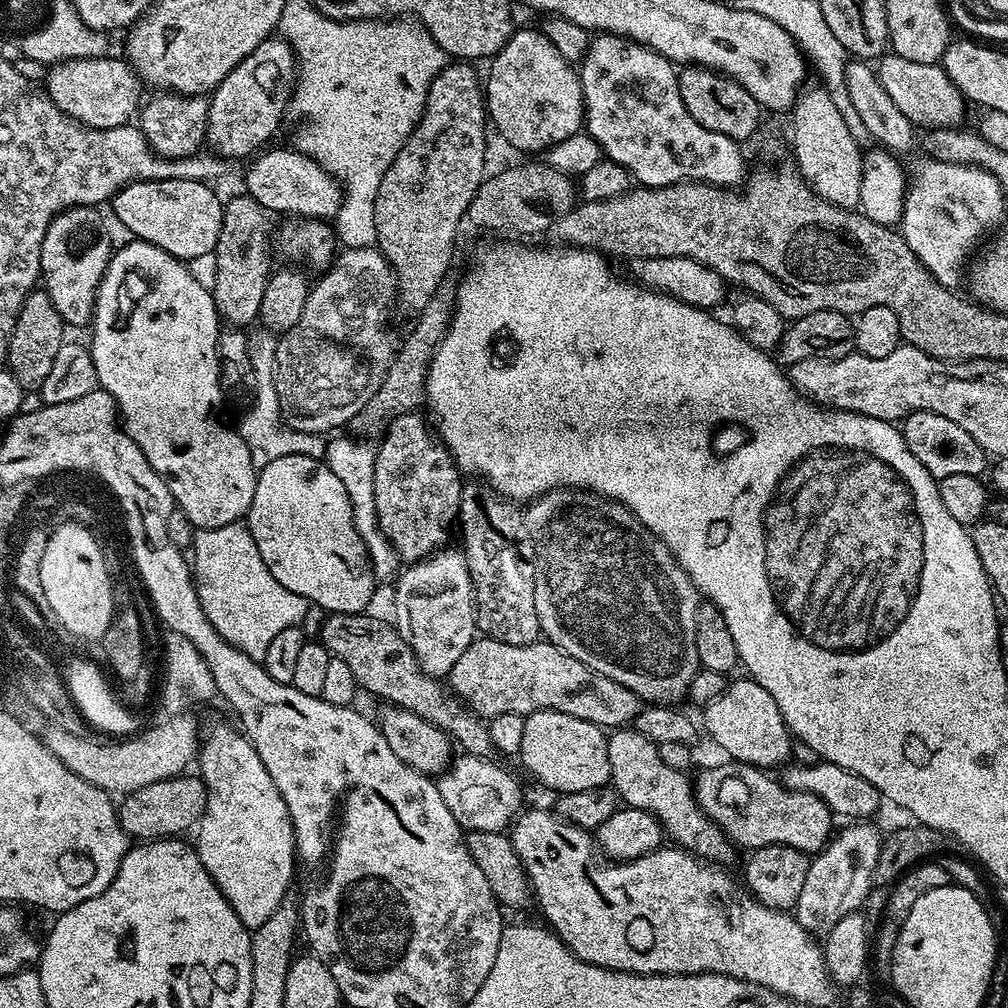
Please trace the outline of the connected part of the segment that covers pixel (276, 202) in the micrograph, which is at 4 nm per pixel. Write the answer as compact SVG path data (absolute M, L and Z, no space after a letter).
M295 147L272 148L261 151L251 157L248 169L244 172L243 191L247 195L253 196L263 208L269 213L275 212L294 212L296 216L304 218L332 218L338 212L342 201L342 187L340 181L330 175L326 169L314 158L296 151Z

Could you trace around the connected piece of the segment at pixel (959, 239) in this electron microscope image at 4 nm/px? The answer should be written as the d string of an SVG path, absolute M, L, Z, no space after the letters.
M923 159L913 166L912 172L910 168L911 180L904 193L904 215L898 228L936 281L952 288L963 270L965 273L971 247L1001 222L1006 212L1006 192L1000 180L983 165Z

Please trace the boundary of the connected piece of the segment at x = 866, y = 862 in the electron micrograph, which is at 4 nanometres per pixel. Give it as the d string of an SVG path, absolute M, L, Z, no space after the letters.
M848 822L845 825L811 857L806 870L806 882L794 909L794 919L810 934L827 934L842 918L860 912L868 891L874 888L882 832L872 822Z

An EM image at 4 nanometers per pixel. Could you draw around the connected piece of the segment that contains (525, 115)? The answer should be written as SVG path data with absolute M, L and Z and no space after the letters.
M517 27L506 46L502 46L502 50L491 57L490 64L492 69L488 76L486 72L486 112L491 127L496 127L514 147L524 152L542 152L585 127L584 91L580 85L580 73L573 61L558 54L554 42L550 42L543 31Z

